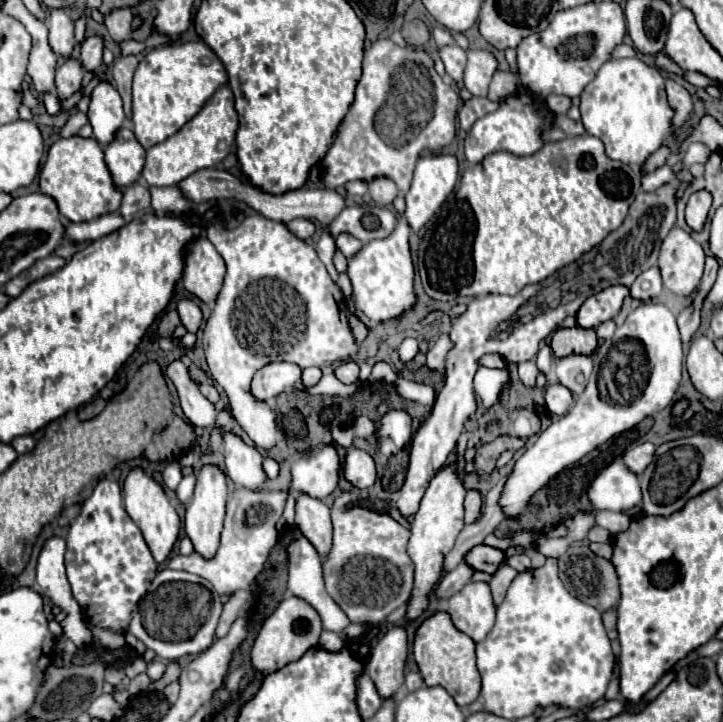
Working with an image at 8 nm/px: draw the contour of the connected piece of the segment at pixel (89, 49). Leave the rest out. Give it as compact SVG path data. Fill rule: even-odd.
M98 36L86 38L86 40L82 42L80 62L82 62L84 70L94 72L94 70L102 64L102 50L104 50L104 44L102 44L102 38L98 38Z

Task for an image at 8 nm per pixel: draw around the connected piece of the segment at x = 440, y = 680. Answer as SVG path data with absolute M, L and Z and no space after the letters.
M436 612L426 618L414 636L414 660L428 686L442 686L456 700L458 706L472 704L480 694L480 672L476 668L476 644L460 632L448 612Z

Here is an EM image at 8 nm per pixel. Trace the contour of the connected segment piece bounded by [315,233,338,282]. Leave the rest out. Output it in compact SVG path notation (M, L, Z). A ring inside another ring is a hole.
M327 233L321 235L319 241L315 245L316 252L320 256L320 260L326 264L330 276L336 282L338 278L338 272L334 270L334 264L332 264L332 256L334 256L334 250L336 250L335 240Z

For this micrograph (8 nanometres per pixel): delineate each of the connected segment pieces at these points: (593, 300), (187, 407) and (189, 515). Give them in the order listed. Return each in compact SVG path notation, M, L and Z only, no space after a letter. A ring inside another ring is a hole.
M610 286L594 296L590 296L582 308L578 310L578 326L582 328L596 328L598 324L612 320L620 308L624 298L630 294L630 290L626 286Z
M174 360L168 364L164 374L176 386L176 390L180 394L180 406L182 406L186 418L190 420L190 424L200 426L200 428L212 428L216 422L216 408L210 400L206 400L202 396L198 386L192 382L186 366L180 360Z
M202 466L198 472L198 482L194 490L194 500L186 506L186 518L184 518L184 530L186 536L192 540L194 550L204 558L214 558L218 546L220 546L220 532L224 522L224 504L226 504L226 476L216 466Z

